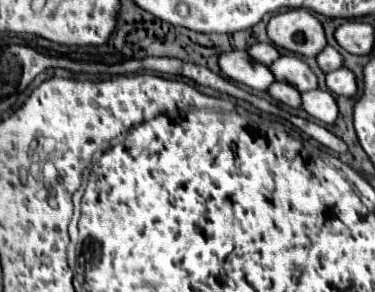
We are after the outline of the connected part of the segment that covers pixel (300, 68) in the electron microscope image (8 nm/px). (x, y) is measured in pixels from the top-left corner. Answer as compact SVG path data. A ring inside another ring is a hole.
M293 54L281 56L269 68L279 82L293 84L299 92L309 92L309 90L319 88L319 80L317 80L315 72L309 68L309 64Z

